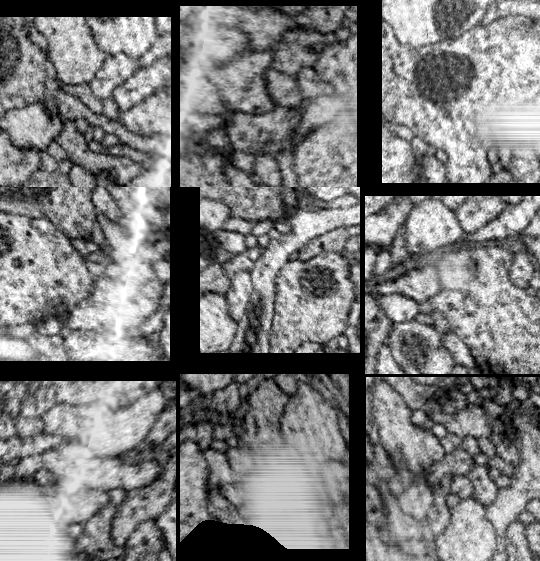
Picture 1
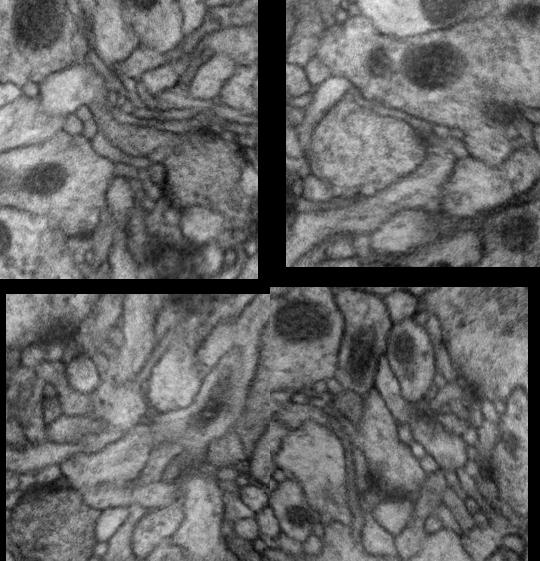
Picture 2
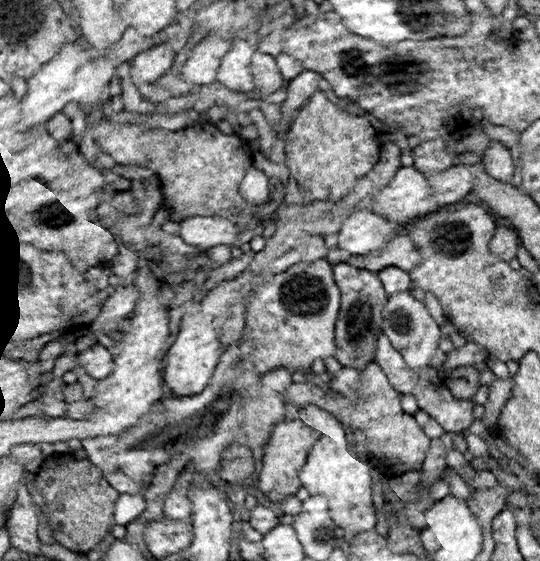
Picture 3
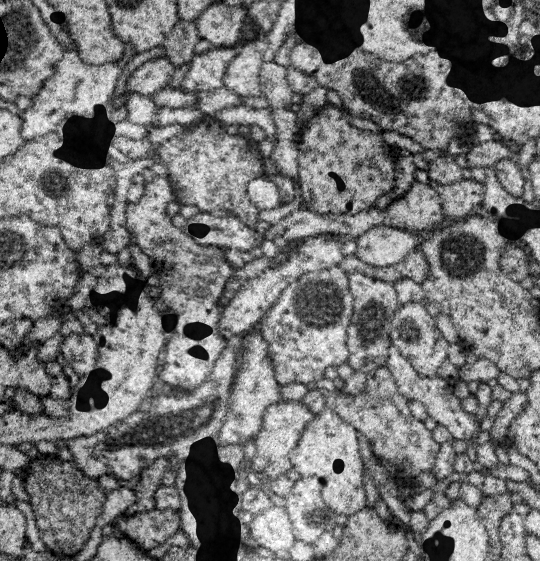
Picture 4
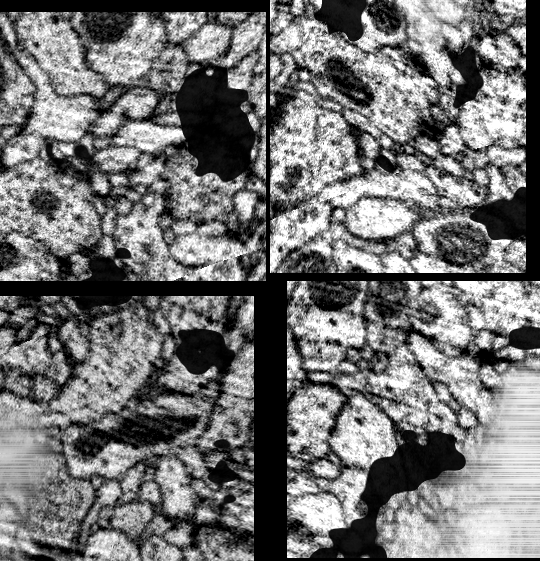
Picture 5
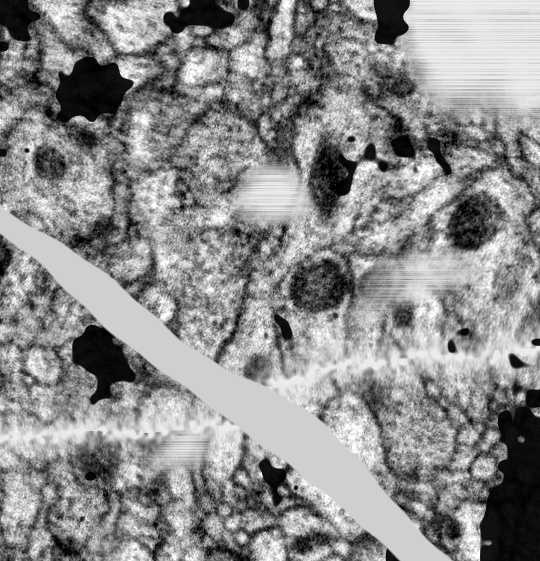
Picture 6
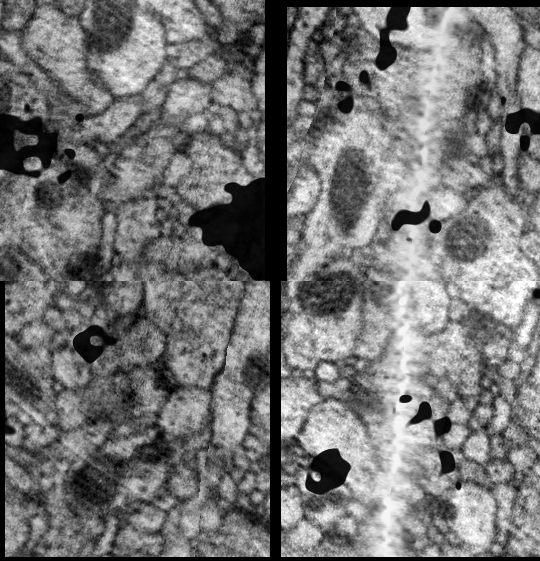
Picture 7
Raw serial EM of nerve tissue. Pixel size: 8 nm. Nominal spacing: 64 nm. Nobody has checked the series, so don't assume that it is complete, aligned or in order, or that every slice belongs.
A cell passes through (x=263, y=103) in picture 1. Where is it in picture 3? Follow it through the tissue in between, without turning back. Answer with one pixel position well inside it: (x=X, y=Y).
(x=235, y=70)

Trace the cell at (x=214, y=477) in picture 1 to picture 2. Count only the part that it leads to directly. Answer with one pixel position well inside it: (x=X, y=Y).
(x=236, y=509)

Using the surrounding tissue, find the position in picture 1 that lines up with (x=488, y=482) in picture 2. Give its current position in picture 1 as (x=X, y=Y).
(x=511, y=450)

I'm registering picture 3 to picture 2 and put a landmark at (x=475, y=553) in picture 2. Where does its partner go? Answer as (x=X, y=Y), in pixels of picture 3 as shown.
(x=482, y=514)

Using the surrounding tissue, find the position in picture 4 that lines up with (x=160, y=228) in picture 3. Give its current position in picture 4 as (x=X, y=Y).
(x=171, y=224)

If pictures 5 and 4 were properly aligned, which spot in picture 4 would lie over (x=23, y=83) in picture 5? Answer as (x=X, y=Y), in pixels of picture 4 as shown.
(x=48, y=52)

